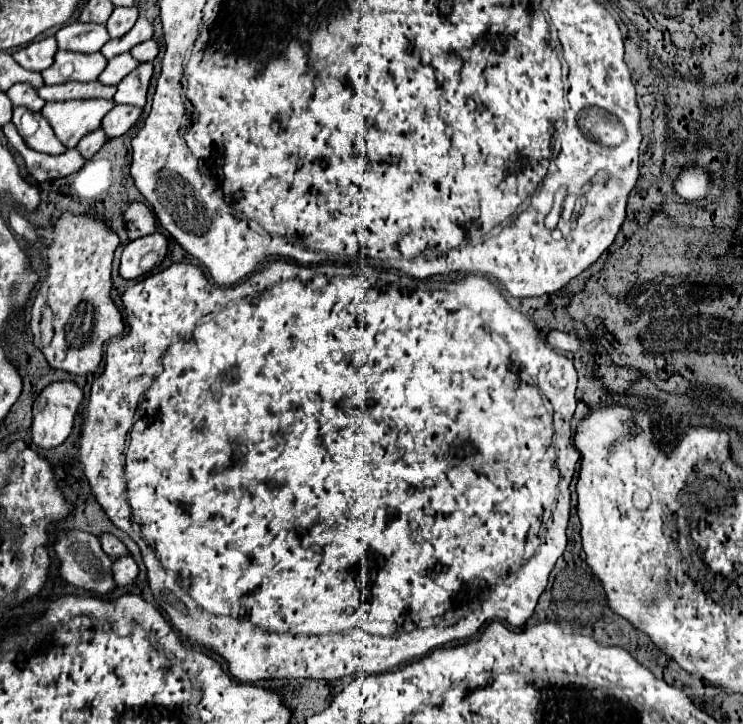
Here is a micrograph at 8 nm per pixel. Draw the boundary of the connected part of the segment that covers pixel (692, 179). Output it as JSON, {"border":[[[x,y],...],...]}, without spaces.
{"border":[[[687,169],[675,181],[675,191],[683,201],[695,201],[707,195],[709,191],[709,175],[707,169]]]}

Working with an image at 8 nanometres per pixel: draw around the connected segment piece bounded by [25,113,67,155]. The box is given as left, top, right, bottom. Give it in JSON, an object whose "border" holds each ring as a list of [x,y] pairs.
{"border":[[[35,113],[35,119],[39,121],[39,129],[35,135],[31,137],[25,137],[25,143],[35,149],[35,151],[41,151],[41,153],[51,153],[51,155],[59,155],[59,153],[65,153],[67,147],[63,147],[57,137],[53,135],[53,129],[49,127],[47,121],[43,121],[41,113]]]}

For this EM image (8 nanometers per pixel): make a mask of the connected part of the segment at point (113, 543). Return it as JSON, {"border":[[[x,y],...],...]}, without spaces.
{"border":[[[103,533],[99,535],[99,543],[103,547],[103,551],[113,559],[113,557],[121,557],[127,553],[127,547],[115,537],[115,535],[109,535],[109,533]]]}

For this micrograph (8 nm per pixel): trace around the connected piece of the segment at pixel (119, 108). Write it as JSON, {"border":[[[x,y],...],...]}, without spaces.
{"border":[[[115,105],[101,121],[101,129],[105,131],[105,135],[109,139],[113,137],[121,137],[123,133],[127,133],[133,123],[139,119],[141,109],[135,105]]]}

